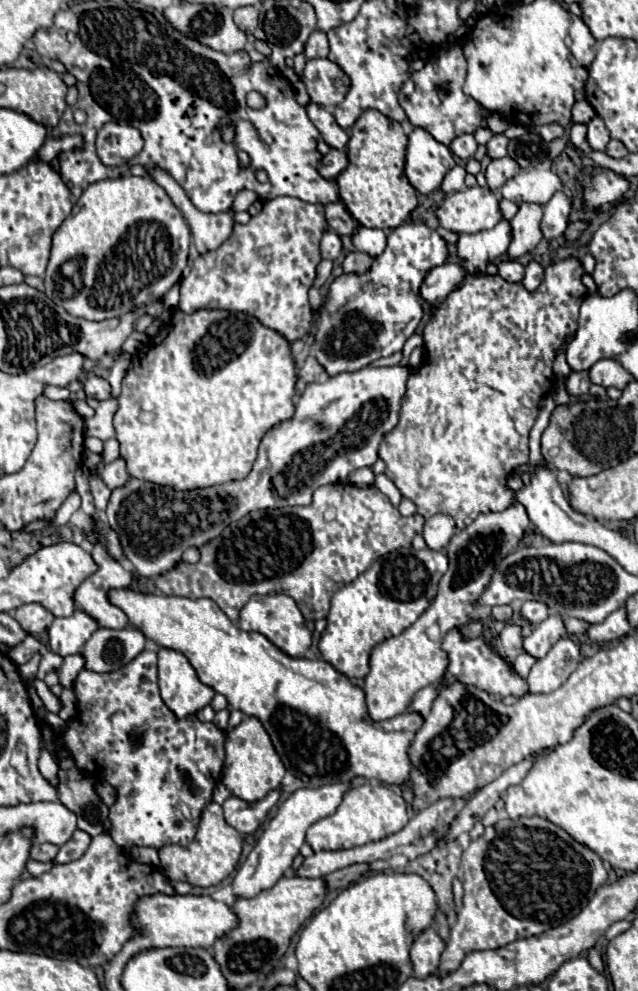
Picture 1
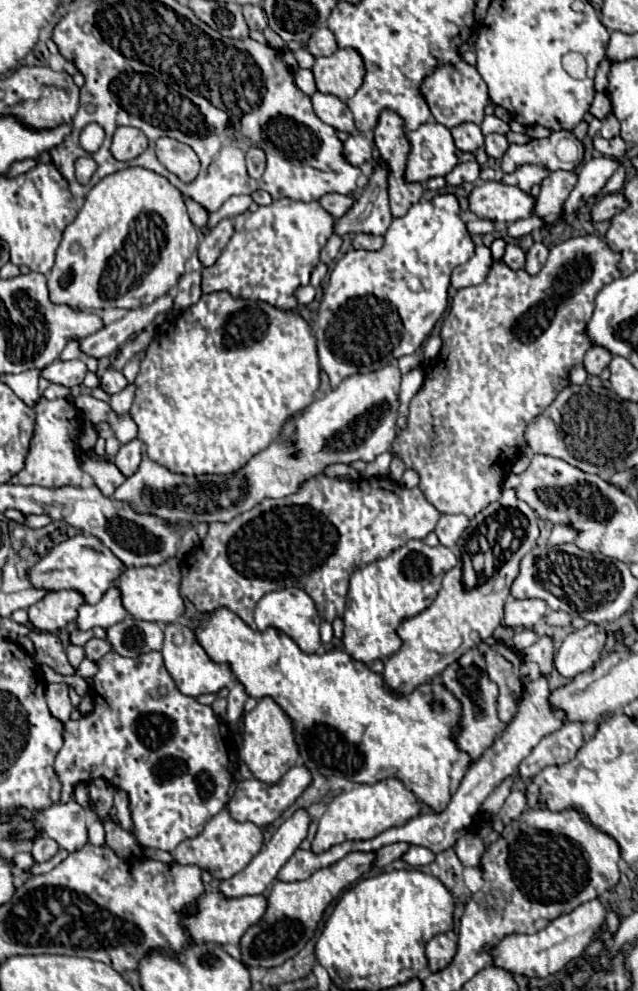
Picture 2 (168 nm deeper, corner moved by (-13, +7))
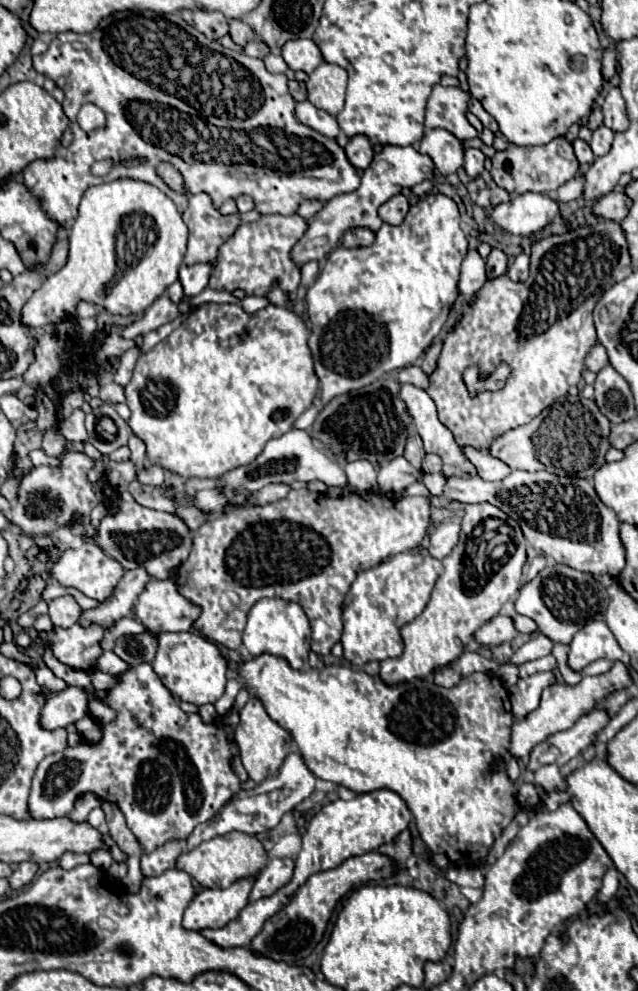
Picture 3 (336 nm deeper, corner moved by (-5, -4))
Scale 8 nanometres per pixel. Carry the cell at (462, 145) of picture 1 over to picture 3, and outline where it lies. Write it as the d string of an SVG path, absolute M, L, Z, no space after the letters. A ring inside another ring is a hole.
M435 128L427 130L423 140L419 142L419 152L431 156L435 168L447 176L457 172L463 166L463 146L461 140L457 140L453 134Z

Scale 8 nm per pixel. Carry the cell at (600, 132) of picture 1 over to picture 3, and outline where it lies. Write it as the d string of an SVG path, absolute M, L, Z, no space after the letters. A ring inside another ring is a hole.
M599 126L599 128L593 132L593 140L589 142L593 154L595 154L595 156L605 156L605 154L609 152L611 144L613 144L613 136L615 136L615 132L613 132L611 128Z

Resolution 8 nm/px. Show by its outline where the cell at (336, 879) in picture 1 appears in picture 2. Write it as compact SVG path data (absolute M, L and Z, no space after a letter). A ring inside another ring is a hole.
M395 843L395 845L387 845L387 847L381 847L377 853L375 853L375 861L373 861L373 867L381 869L389 863L393 863L395 859L399 859L405 851L409 849L407 843Z

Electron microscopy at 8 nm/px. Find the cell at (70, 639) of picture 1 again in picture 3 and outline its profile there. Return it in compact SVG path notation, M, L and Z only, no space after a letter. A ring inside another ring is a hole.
M145 568L127 570L121 582L115 586L113 594L103 600L99 608L85 610L79 624L89 626L91 622L97 622L103 628L111 628L119 618L133 616L133 604L149 580L151 576L145 572Z

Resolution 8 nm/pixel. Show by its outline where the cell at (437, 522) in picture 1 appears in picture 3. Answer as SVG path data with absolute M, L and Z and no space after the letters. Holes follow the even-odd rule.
M447 520L441 522L433 532L431 532L431 544L429 544L429 554L437 560L443 560L445 556L449 556L449 552L453 550L453 546L459 540L459 522L457 520Z

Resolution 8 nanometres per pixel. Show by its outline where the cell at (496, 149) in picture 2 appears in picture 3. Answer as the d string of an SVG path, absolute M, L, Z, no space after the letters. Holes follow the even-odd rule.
M475 148L465 150L465 164L463 164L463 168L465 168L467 176L477 178L483 172L483 162L485 162L485 154L481 150L475 150Z

